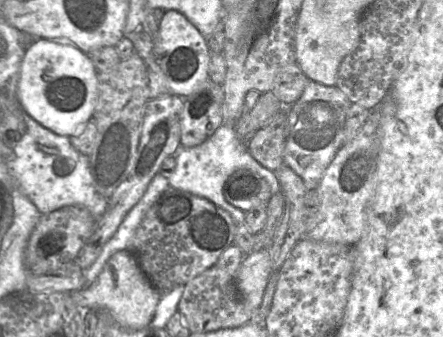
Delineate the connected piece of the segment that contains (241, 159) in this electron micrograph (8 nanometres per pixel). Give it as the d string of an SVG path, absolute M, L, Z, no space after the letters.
M222 123L203 143L190 148L180 147L175 154L176 166L168 178L170 187L205 198L226 210L237 224L245 223L245 212L228 203L223 194L227 179L237 170L248 169L262 176L270 186L272 195L281 191L276 173L254 159L248 150L248 142L241 141L234 125Z

